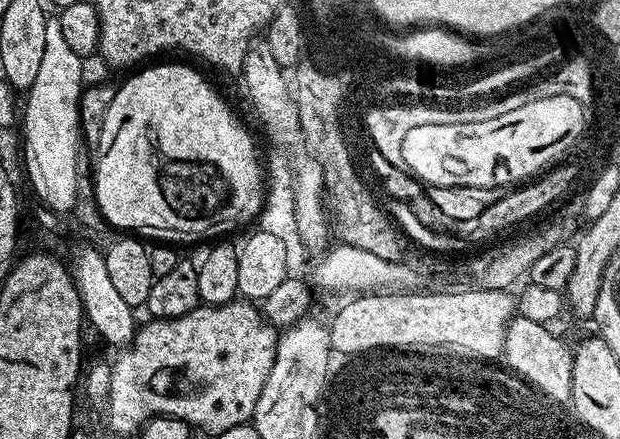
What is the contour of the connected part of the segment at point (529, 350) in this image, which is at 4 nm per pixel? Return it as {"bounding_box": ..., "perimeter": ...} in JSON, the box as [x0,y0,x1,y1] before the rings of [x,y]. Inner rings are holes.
{"bounding_box":[502,314,572,405],"perimeter":[[[517,314],[508,323],[502,359],[521,380],[561,405],[572,388],[572,351],[554,332],[547,330],[550,329],[545,324]]]}

